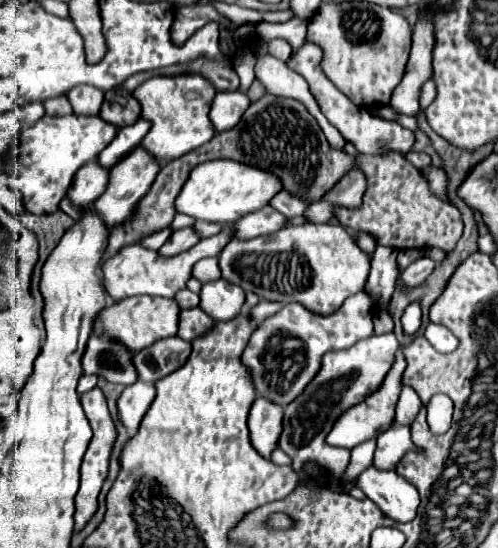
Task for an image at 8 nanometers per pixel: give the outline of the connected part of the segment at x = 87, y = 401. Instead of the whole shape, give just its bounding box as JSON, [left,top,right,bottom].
[75,386,117,532]

